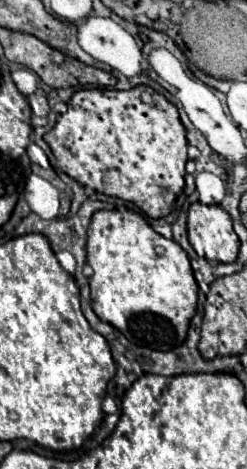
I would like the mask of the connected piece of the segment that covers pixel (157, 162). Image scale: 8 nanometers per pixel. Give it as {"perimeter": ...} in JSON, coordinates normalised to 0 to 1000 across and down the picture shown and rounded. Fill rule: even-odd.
{"perimeter":[[[559,183],[534,192],[429,192],[429,188],[340,188],[316,192],[275,235],[235,252],[227,269],[178,290],[227,337],[227,358],[429,418],[470,418],[551,435],[607,465],[664,465],[696,452],[721,414],[745,401],[761,303],[753,273],[729,260],[721,235],[664,205],[632,200],[607,183]]]}

